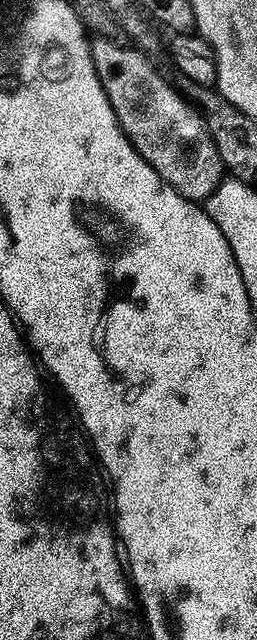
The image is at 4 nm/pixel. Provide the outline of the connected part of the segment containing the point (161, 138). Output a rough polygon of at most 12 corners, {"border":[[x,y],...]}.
{"border":[[91,46],[120,130],[174,191],[226,173],[197,106],[136,49]]}

